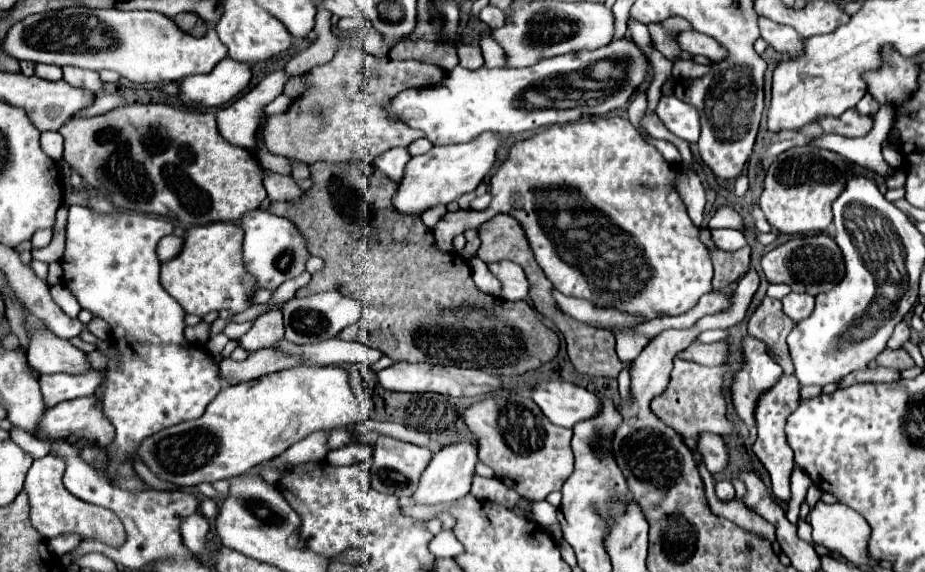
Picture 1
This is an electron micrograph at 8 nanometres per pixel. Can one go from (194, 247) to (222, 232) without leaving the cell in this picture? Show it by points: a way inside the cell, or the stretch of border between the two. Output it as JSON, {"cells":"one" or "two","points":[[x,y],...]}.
{"cells":"one","points":[[208,243]]}

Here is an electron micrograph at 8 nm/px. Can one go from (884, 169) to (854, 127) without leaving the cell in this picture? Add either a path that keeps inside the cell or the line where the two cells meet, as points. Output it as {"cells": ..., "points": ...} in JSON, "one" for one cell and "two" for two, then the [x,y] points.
{"cells":"two","points":[[824,134],[836,134],[841,135],[842,137],[849,138],[865,137],[868,133],[870,133],[872,127],[874,126],[875,116]]}

